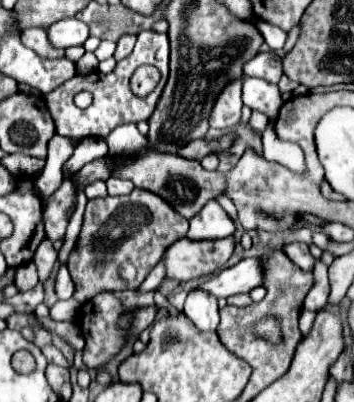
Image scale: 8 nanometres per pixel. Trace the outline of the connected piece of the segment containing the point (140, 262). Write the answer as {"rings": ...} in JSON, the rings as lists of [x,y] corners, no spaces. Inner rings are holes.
{"rings":[[[135,188],[127,196],[107,196],[89,200],[79,238],[67,262],[71,280],[75,284],[73,298],[79,302],[87,302],[99,292],[139,288],[147,274],[163,258],[165,250],[173,242],[183,238],[187,230],[189,220],[177,214],[169,202],[149,190]],[[123,264],[131,264],[135,268],[135,278],[131,282],[123,280],[121,276]]]}

